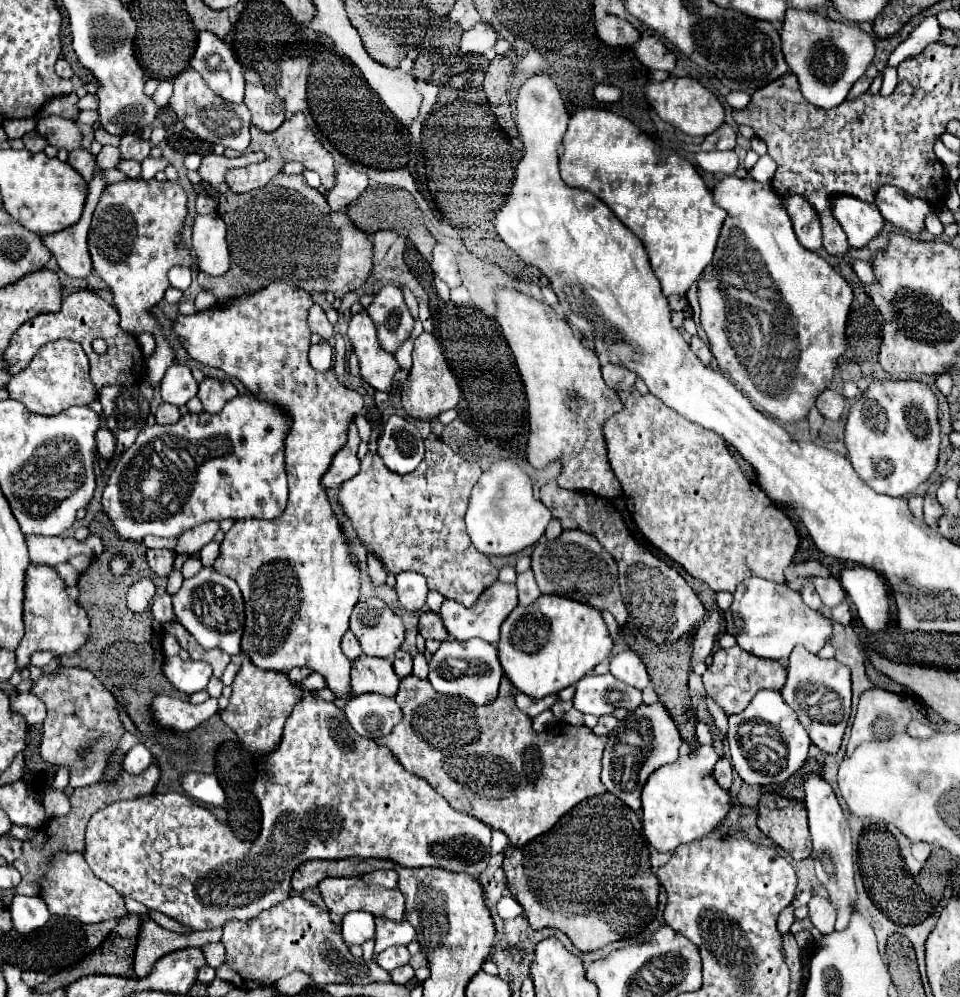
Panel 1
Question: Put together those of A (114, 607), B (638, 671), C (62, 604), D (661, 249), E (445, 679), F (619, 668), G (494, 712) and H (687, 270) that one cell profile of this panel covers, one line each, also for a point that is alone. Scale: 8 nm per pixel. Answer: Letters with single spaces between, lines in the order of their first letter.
A
B F
C
D H
E
G

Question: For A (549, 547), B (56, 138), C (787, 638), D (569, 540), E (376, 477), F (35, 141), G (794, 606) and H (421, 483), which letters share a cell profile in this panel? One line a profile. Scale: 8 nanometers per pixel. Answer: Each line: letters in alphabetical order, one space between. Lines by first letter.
A D
B
C G
E H
F

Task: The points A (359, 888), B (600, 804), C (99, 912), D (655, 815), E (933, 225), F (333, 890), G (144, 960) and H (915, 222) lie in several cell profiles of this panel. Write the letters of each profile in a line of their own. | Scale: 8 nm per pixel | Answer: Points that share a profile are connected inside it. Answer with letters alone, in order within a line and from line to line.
A F
B
C
D
E
G
H

